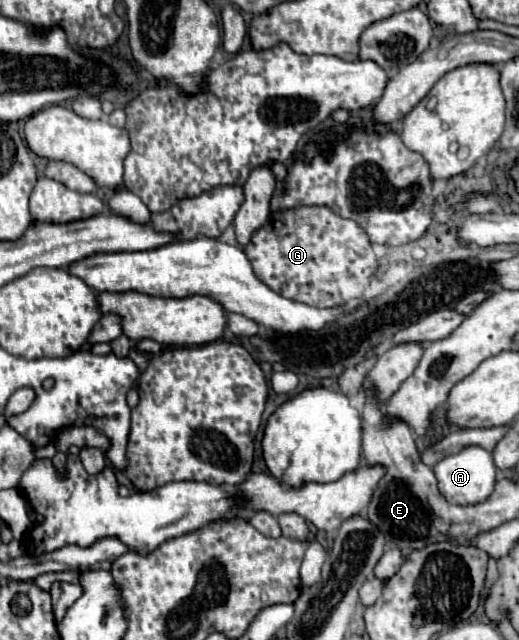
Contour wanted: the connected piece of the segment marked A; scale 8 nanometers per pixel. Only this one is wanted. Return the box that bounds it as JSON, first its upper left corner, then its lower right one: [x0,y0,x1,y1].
[434,446,496,504]

